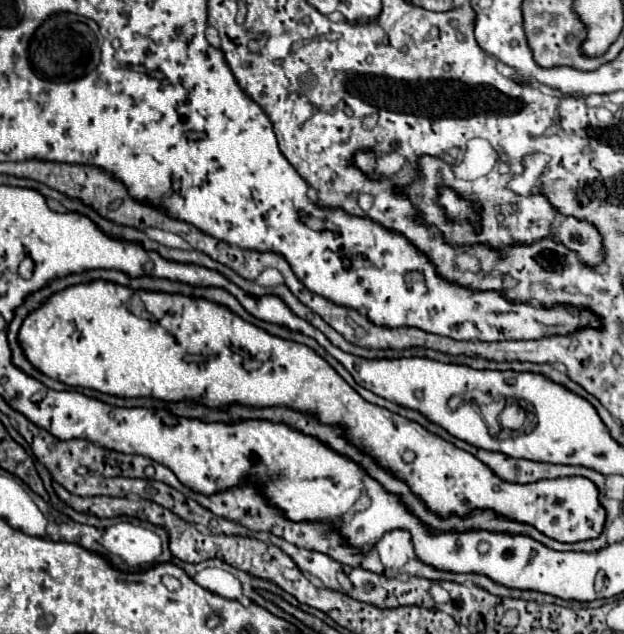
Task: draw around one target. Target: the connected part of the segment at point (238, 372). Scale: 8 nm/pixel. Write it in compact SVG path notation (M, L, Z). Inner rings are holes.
M103 279L65 287L49 297L41 305L41 311L31 311L23 319L17 333L23 355L47 377L71 387L89 387L119 397L193 399L209 407L227 407L229 403L253 407L283 405L313 413L321 423L341 423L347 427L345 435L351 443L371 453L413 489L417 487L419 495L427 495L429 499L423 499L423 503L439 515L465 515L475 507L491 507L505 517L537 527L561 543L587 541L603 533L607 511L591 479L559 477L529 485L505 483L471 453L457 449L407 417L367 403L311 347L275 337L243 321L225 305L181 293L136 291L153 316L152 320L137 319L125 309L133 293L125 285ZM197 313L199 321L191 329L175 329L175 325L185 325L185 319L197 319ZM239 351L253 353L261 365L245 371ZM405 451L413 451L415 461L405 463Z

